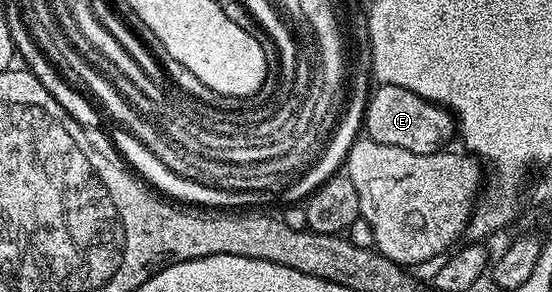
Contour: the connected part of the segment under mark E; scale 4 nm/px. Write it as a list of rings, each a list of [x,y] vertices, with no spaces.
[[[377,84],[375,88],[368,94],[362,126],[371,141],[386,143],[386,147],[402,147],[414,151],[414,155],[430,155],[441,152],[447,146],[444,144],[457,136],[458,126],[451,109],[428,101],[406,87]]]

